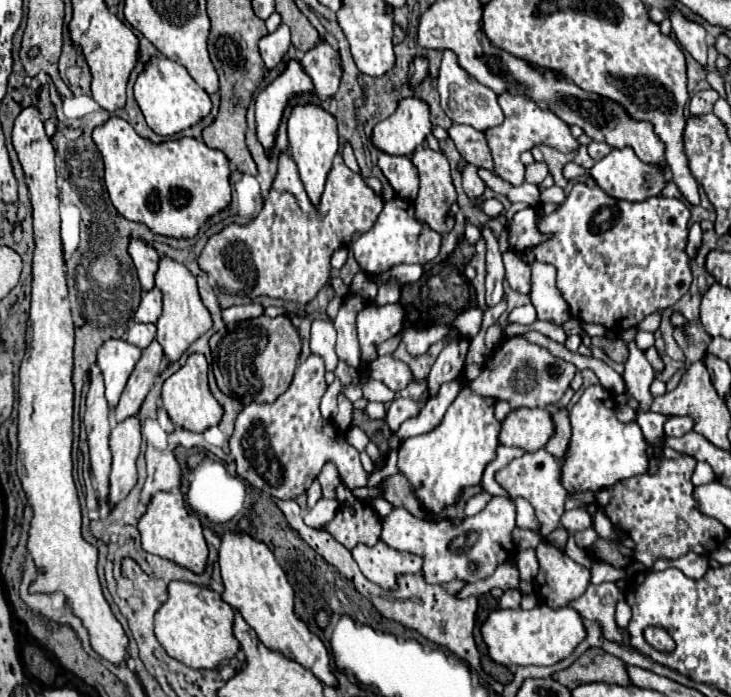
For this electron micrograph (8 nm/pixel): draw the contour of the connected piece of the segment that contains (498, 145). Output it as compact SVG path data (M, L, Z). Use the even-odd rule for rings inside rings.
M503 92L497 96L497 102L503 110L503 124L495 126L495 128L487 128L483 134L487 138L491 156L493 156L493 170L499 178L503 178L505 182L519 186L525 180L525 166L521 164L519 156L525 150L531 150L533 146L545 144L545 146L553 146L559 152L571 152L579 148L579 142L571 136L569 126L551 110L541 110L529 96L525 94L509 94Z

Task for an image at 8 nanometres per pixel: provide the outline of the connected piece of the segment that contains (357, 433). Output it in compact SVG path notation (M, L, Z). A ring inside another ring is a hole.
M351 426L351 428L345 432L345 440L347 440L353 448L357 448L357 450L365 450L365 446L367 446L367 442L369 442L367 434L365 434L361 428L357 428L357 426Z

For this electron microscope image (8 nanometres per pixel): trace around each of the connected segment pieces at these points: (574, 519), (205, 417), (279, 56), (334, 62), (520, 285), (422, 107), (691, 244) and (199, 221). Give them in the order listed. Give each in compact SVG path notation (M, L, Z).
M575 508L575 510L567 510L563 516L561 516L561 526L565 528L571 528L571 532L579 532L579 530L585 530L593 524L593 518L587 510L581 510L581 508Z
M191 354L181 370L177 370L171 378L165 380L161 392L163 408L167 410L171 422L189 432L205 432L211 426L217 426L223 416L223 406L213 398L207 386L207 360L203 354Z
M281 24L277 32L267 34L259 40L259 52L267 70L273 70L279 62L283 62L289 46L291 46L291 34L285 24Z
M319 42L311 52L305 52L301 66L303 72L311 78L313 92L319 96L319 100L327 100L339 90L343 74L341 58L329 44Z
M507 250L503 252L503 264L505 264L505 280L509 286L517 292L529 294L531 290L531 270L529 264L523 262L515 252Z
M403 98L397 110L373 130L373 144L387 154L413 154L431 134L431 114L423 98Z
M693 224L693 226L689 228L687 242L687 256L689 256L691 260L693 260L693 258L697 256L697 252L699 252L699 246L701 246L701 236L703 236L703 232L701 232L699 224Z
M113 116L93 130L93 142L103 156L105 186L113 206L123 218L145 224L153 234L193 238L207 218L231 204L227 156L195 138L151 144L123 118Z

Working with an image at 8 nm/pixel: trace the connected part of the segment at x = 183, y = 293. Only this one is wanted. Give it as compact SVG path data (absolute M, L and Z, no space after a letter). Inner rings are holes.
M167 256L161 258L159 272L155 274L155 286L163 294L163 314L155 324L157 326L157 338L155 340L163 348L163 356L167 360L165 368L167 368L173 362L177 362L183 356L183 352L213 326L213 320L211 320L209 310L201 302L195 276L183 264L179 264Z

